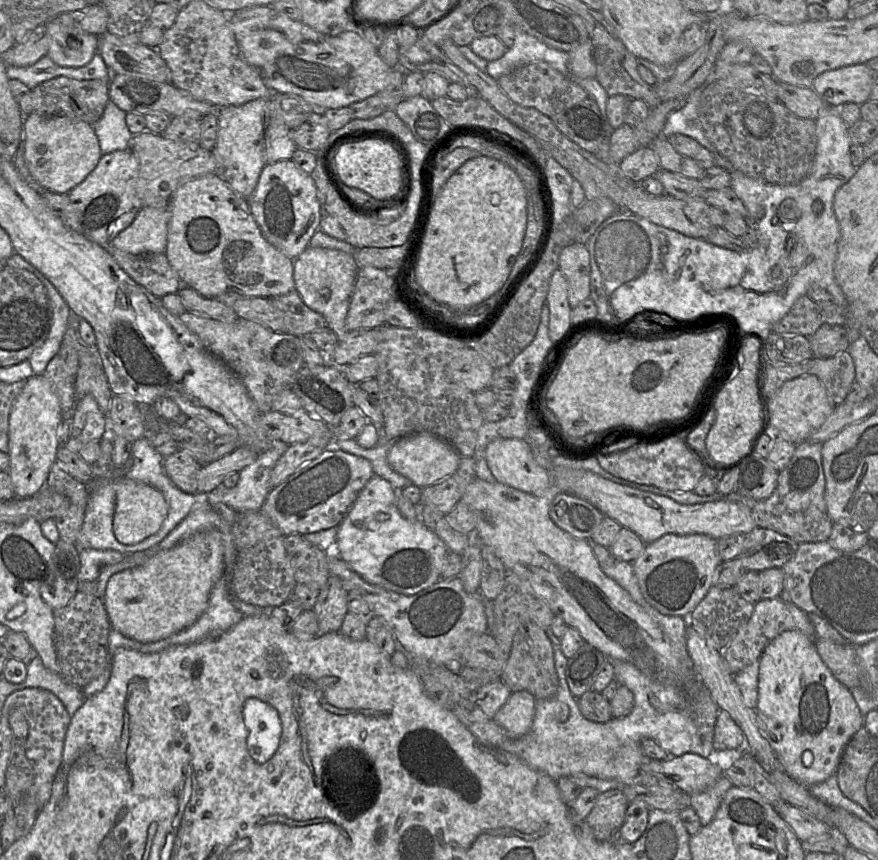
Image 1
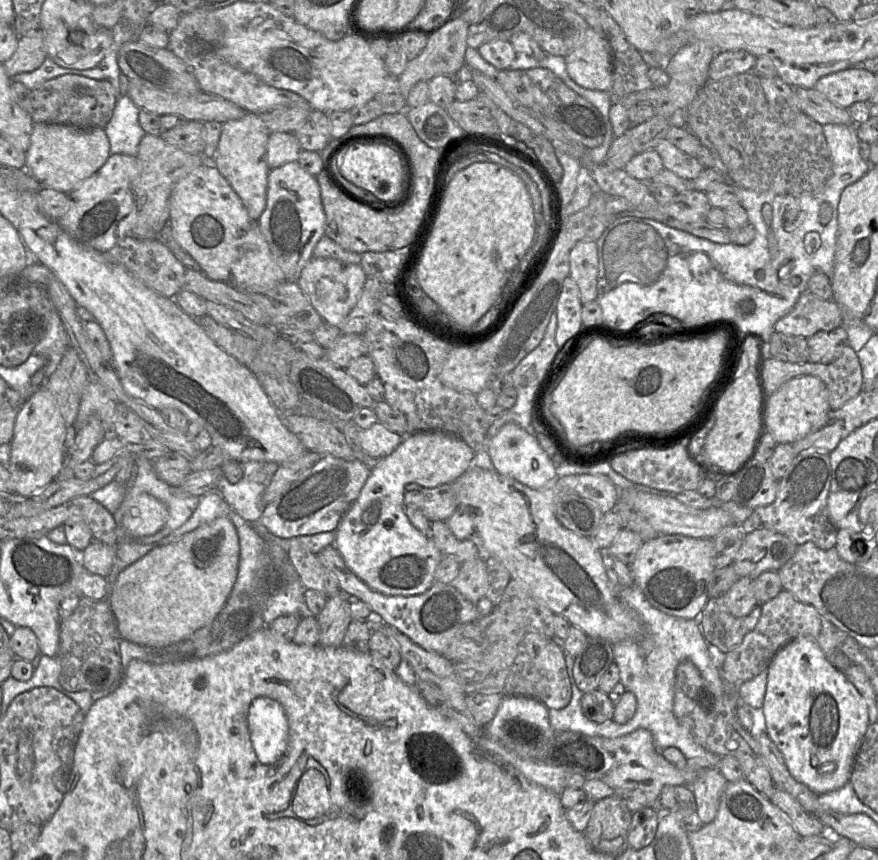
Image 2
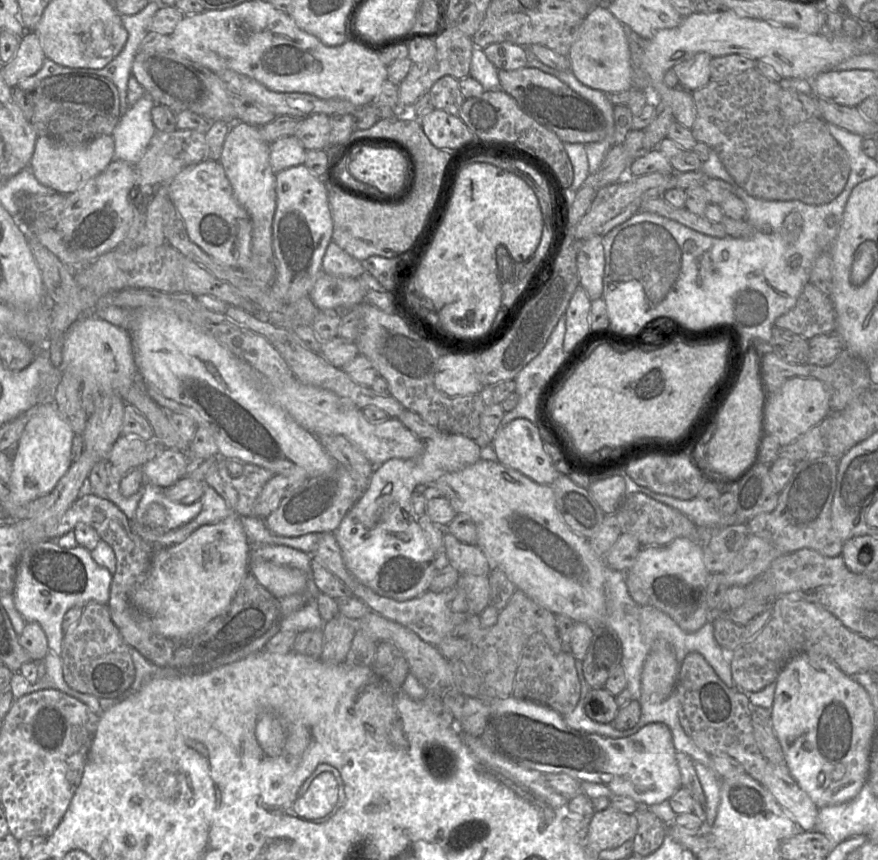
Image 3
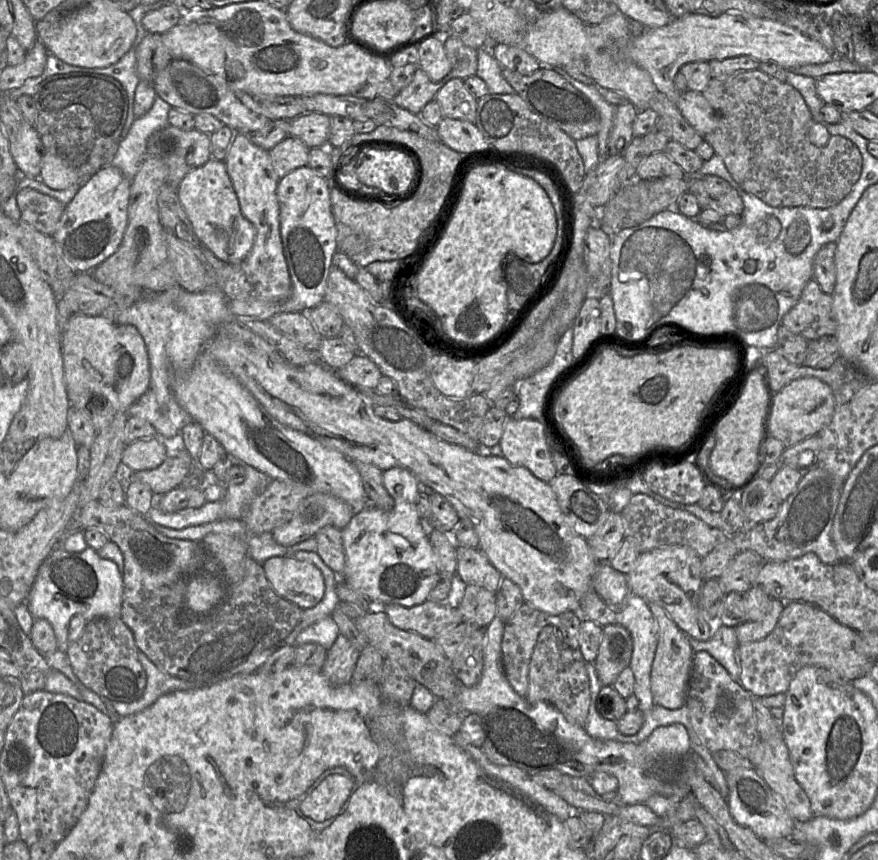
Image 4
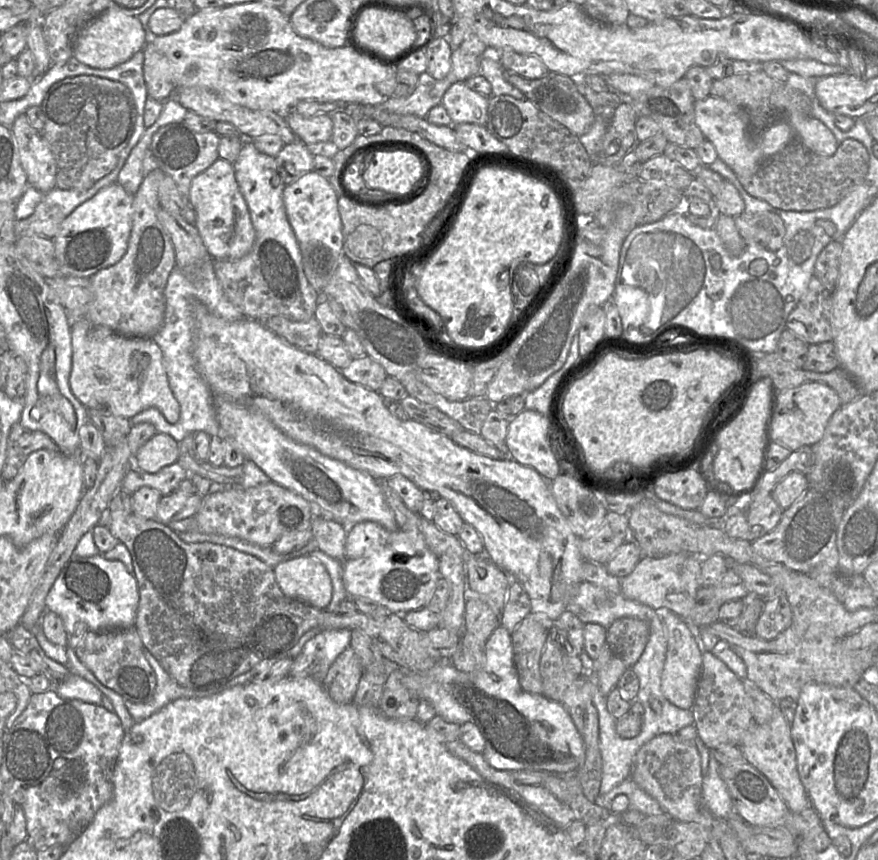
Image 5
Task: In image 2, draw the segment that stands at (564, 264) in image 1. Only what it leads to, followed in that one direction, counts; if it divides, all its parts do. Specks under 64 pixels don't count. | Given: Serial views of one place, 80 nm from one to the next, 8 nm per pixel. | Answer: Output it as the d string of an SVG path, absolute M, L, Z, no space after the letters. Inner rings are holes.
M596 241L577 243L569 255L569 277L577 284L582 304L596 301L598 252Z

